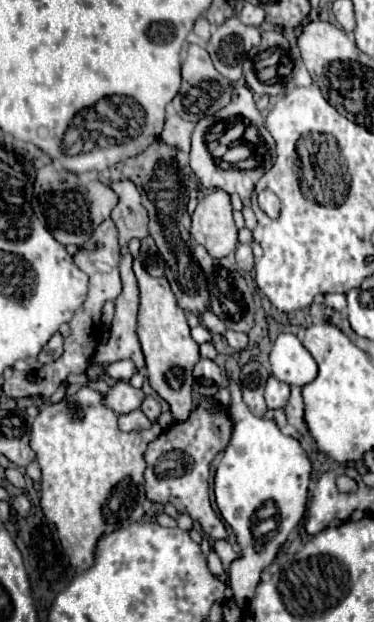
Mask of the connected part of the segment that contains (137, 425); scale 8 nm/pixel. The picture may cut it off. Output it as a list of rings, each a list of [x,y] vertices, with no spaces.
[[[134,409],[130,413],[118,415],[118,425],[122,431],[134,431],[134,429],[148,429],[150,427],[150,419],[140,411]]]

